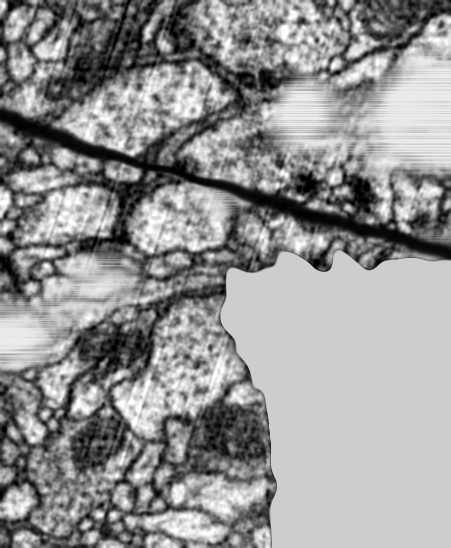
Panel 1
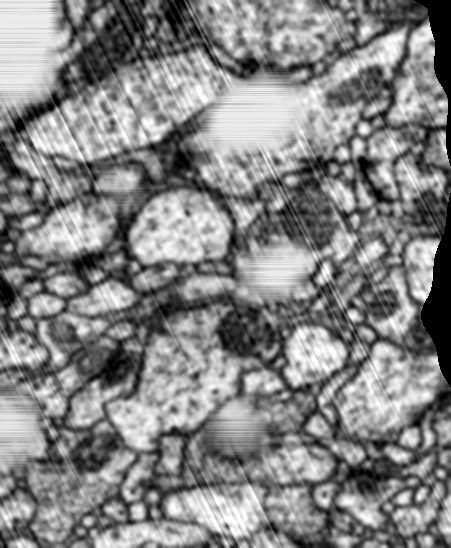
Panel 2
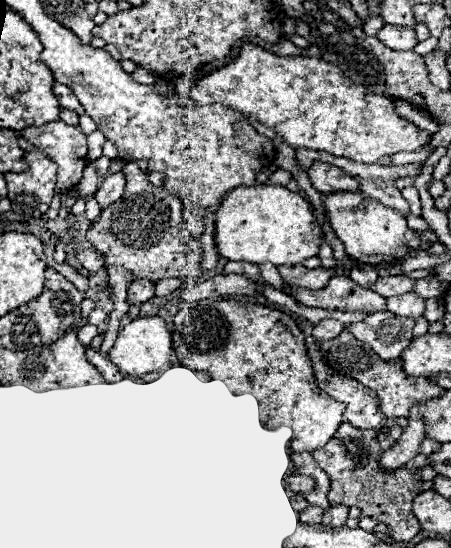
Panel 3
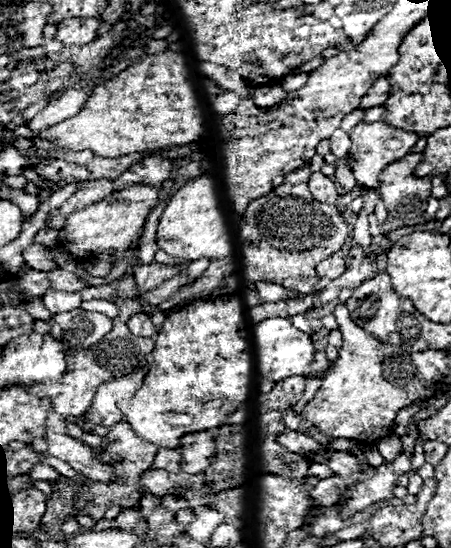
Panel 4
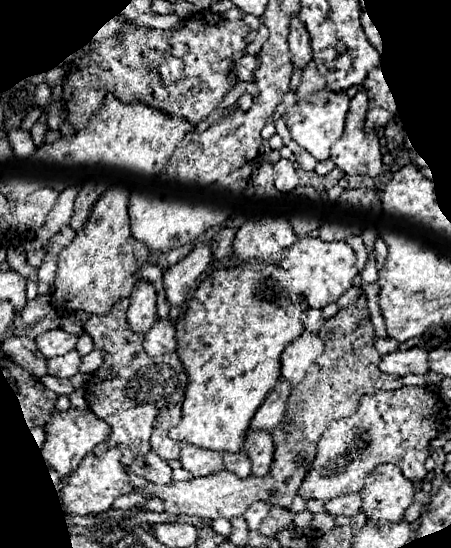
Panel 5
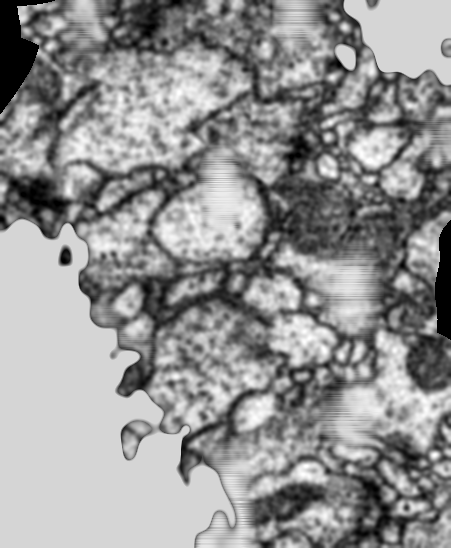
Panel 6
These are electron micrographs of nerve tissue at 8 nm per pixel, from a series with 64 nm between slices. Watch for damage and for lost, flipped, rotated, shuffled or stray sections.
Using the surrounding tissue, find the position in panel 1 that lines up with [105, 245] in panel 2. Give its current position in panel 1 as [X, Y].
[111, 229]

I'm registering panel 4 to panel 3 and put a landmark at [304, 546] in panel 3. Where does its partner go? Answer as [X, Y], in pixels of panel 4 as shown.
[169, 542]

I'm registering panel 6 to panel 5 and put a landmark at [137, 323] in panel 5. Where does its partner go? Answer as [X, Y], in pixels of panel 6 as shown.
[125, 307]

